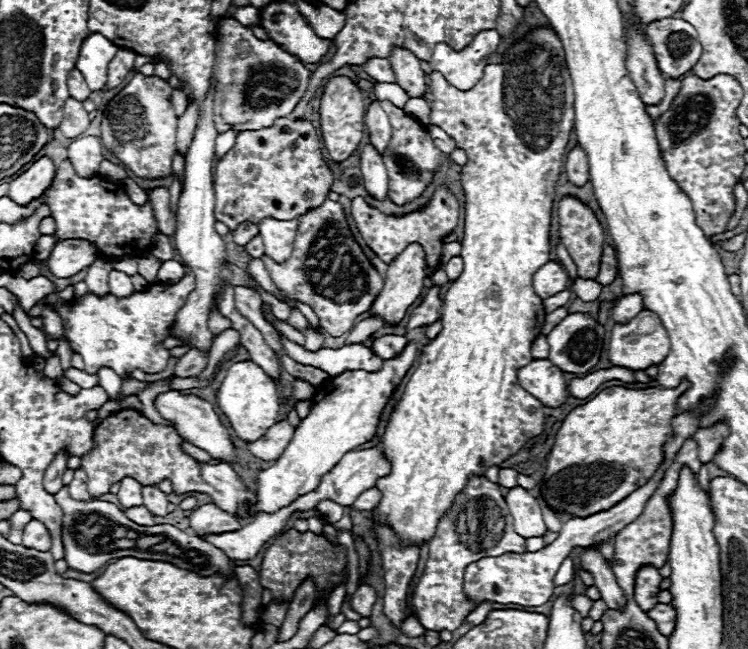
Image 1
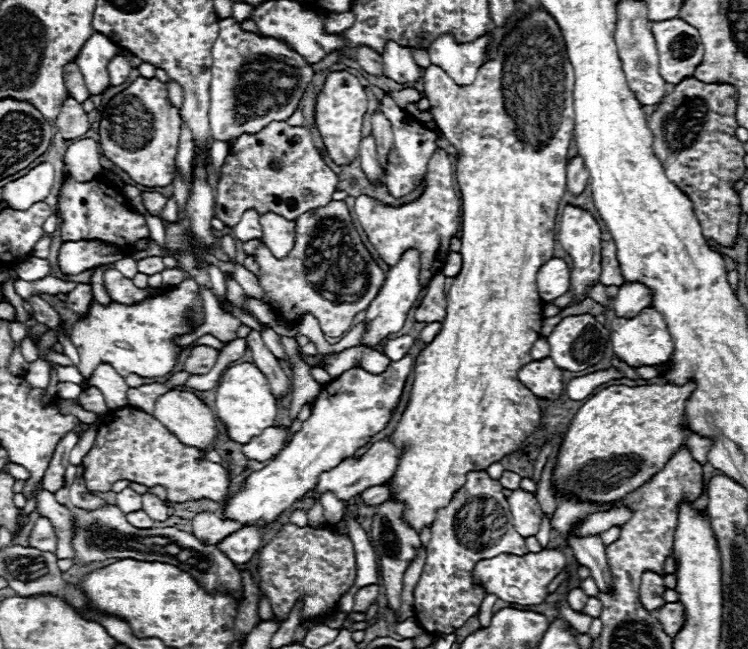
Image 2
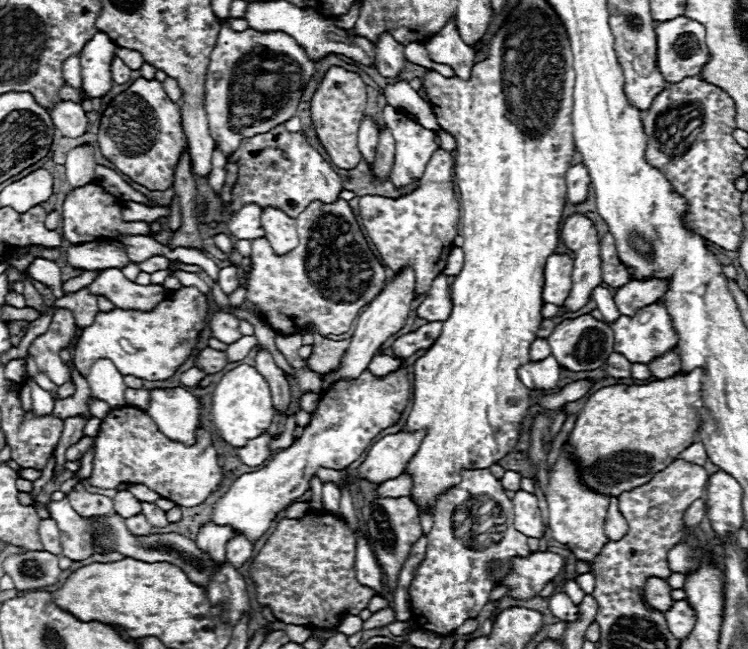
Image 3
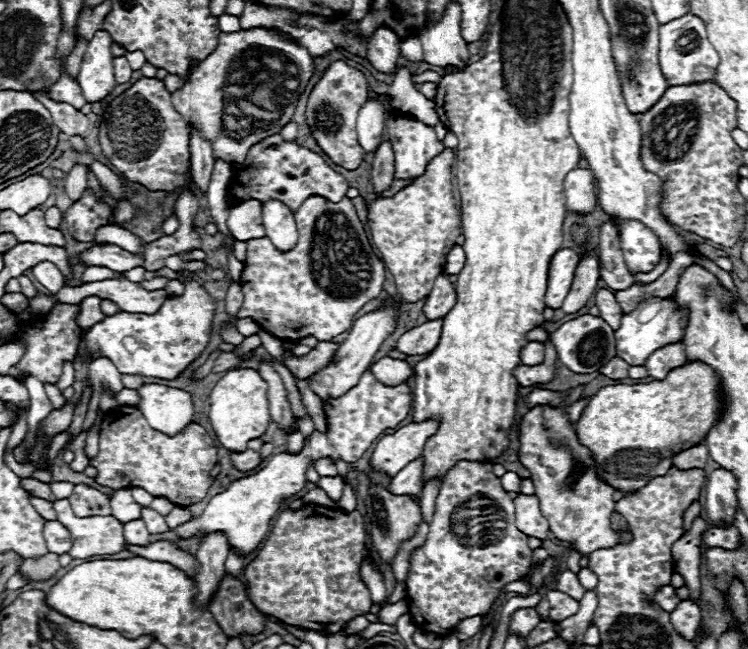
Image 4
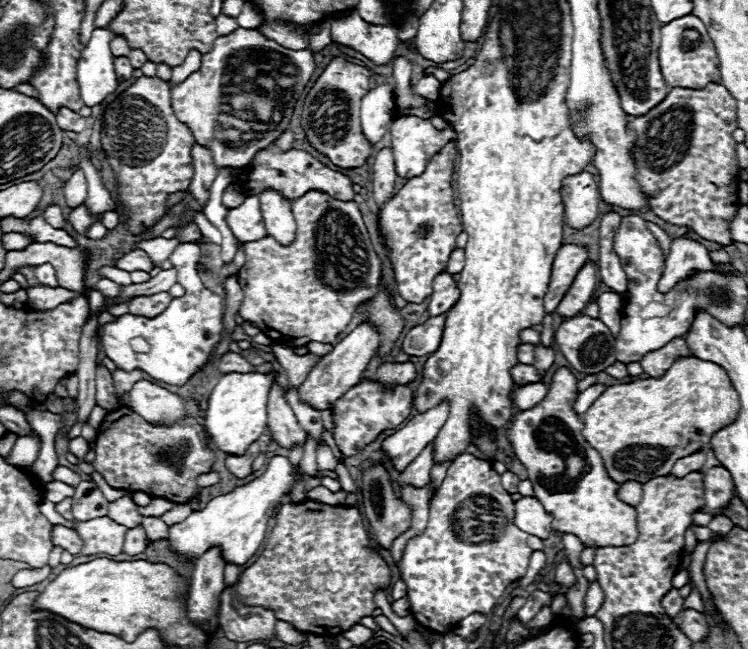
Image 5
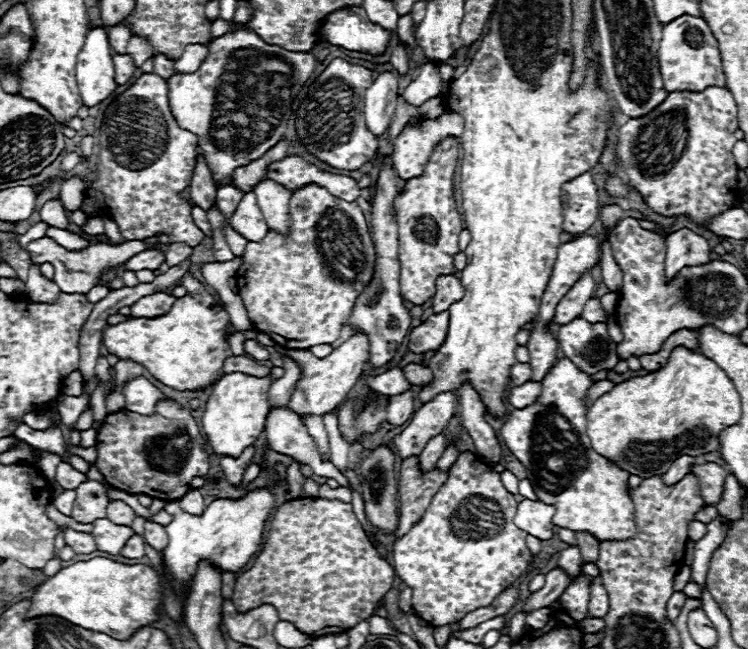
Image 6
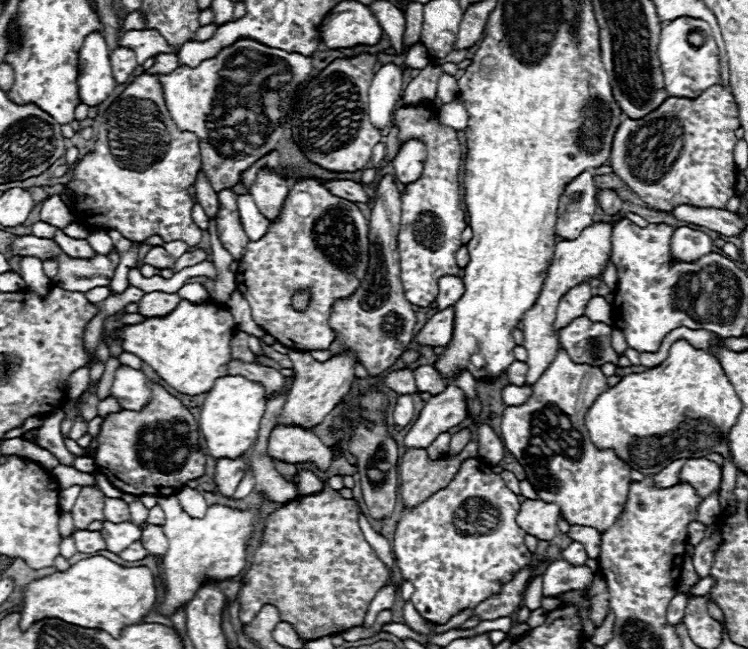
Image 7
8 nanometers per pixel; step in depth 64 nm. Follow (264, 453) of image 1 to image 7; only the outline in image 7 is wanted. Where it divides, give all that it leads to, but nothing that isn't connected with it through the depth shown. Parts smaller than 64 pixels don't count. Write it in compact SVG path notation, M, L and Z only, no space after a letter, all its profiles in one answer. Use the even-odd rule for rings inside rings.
M224 458L216 462L216 482L222 494L232 496L242 478L244 478L244 472L238 472L238 458L236 460Z

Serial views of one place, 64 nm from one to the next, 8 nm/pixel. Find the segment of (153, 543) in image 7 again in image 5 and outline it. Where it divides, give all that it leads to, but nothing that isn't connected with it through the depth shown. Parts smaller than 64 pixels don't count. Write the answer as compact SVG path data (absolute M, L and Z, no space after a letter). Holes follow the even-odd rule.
M144 516L142 524L144 524L144 530L146 530L148 540L168 538L168 526L160 518L156 518L156 516Z

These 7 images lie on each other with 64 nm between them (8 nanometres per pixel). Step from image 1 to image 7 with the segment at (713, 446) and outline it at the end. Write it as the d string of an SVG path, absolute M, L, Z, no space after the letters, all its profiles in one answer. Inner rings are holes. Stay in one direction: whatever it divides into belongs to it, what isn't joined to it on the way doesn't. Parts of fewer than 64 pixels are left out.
M674 460L674 462L668 464L660 474L656 474L656 476L654 476L656 486L660 486L660 488L670 488L670 486L674 486L674 484L680 480L680 470L682 470L684 462L686 462L686 460Z

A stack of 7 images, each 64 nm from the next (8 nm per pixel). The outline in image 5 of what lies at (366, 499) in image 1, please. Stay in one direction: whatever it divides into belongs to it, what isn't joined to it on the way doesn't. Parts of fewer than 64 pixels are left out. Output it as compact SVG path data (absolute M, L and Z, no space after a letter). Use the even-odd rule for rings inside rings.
M428 444L420 452L420 456L416 460L412 460L404 472L398 474L396 484L400 488L404 484L412 484L414 488L424 488L424 484L428 484L428 478L430 478L430 468L432 468L432 446Z

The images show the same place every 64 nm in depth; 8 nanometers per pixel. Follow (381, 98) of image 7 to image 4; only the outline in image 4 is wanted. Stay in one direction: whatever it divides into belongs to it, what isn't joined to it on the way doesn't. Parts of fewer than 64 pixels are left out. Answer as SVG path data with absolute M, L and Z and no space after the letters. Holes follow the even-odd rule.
M366 102L358 116L358 140L366 154L374 152L384 134L384 106L382 102Z

